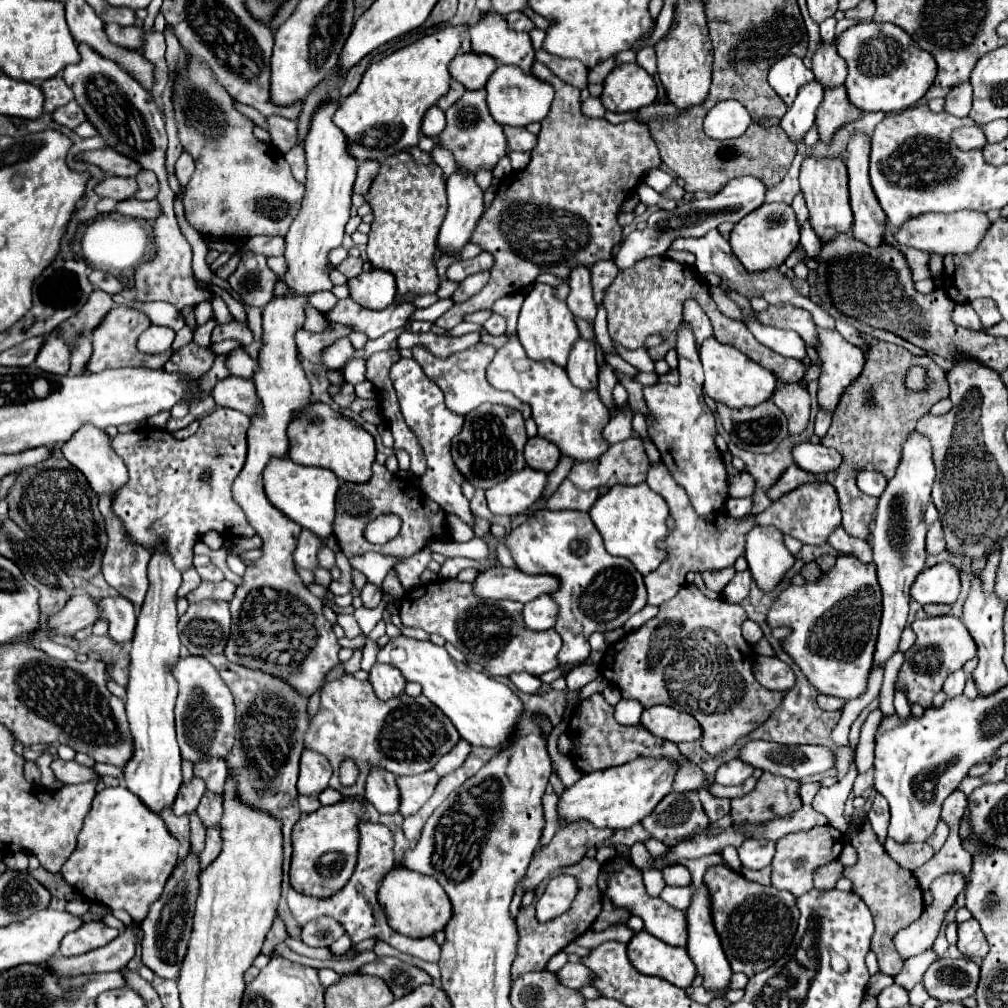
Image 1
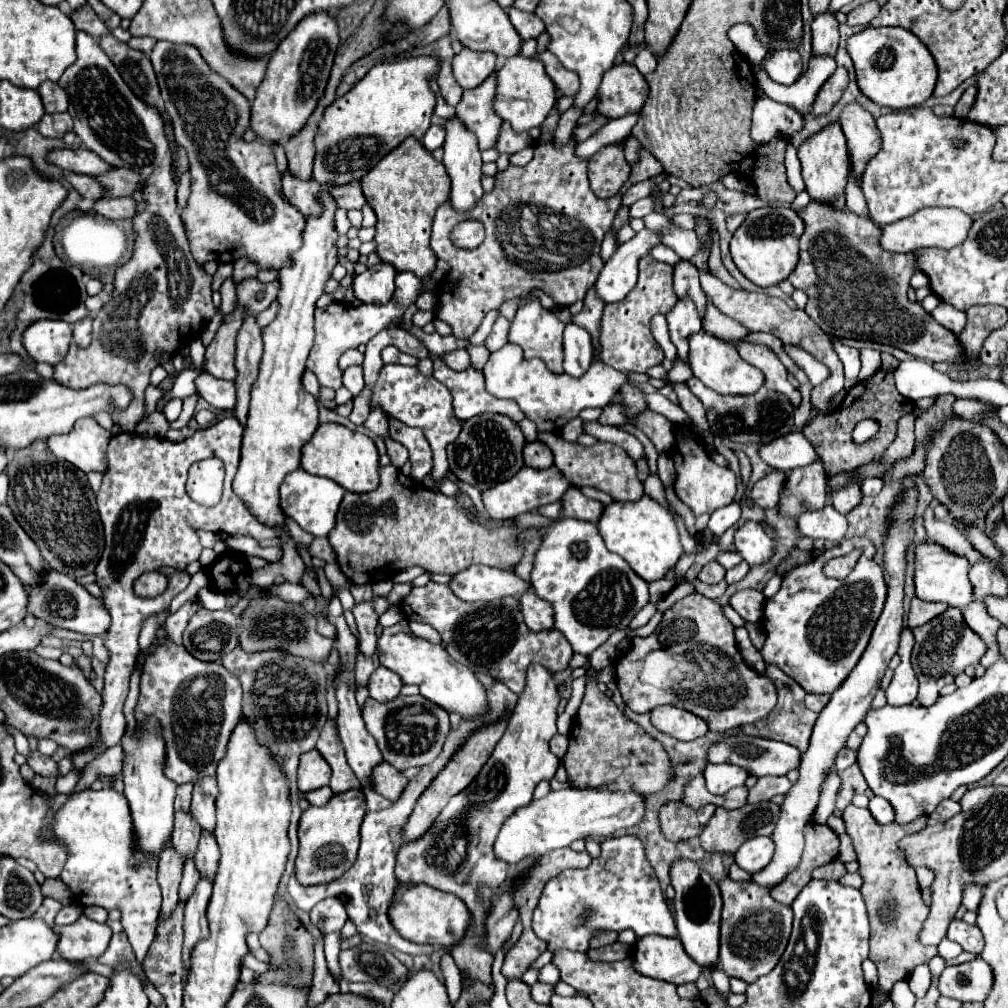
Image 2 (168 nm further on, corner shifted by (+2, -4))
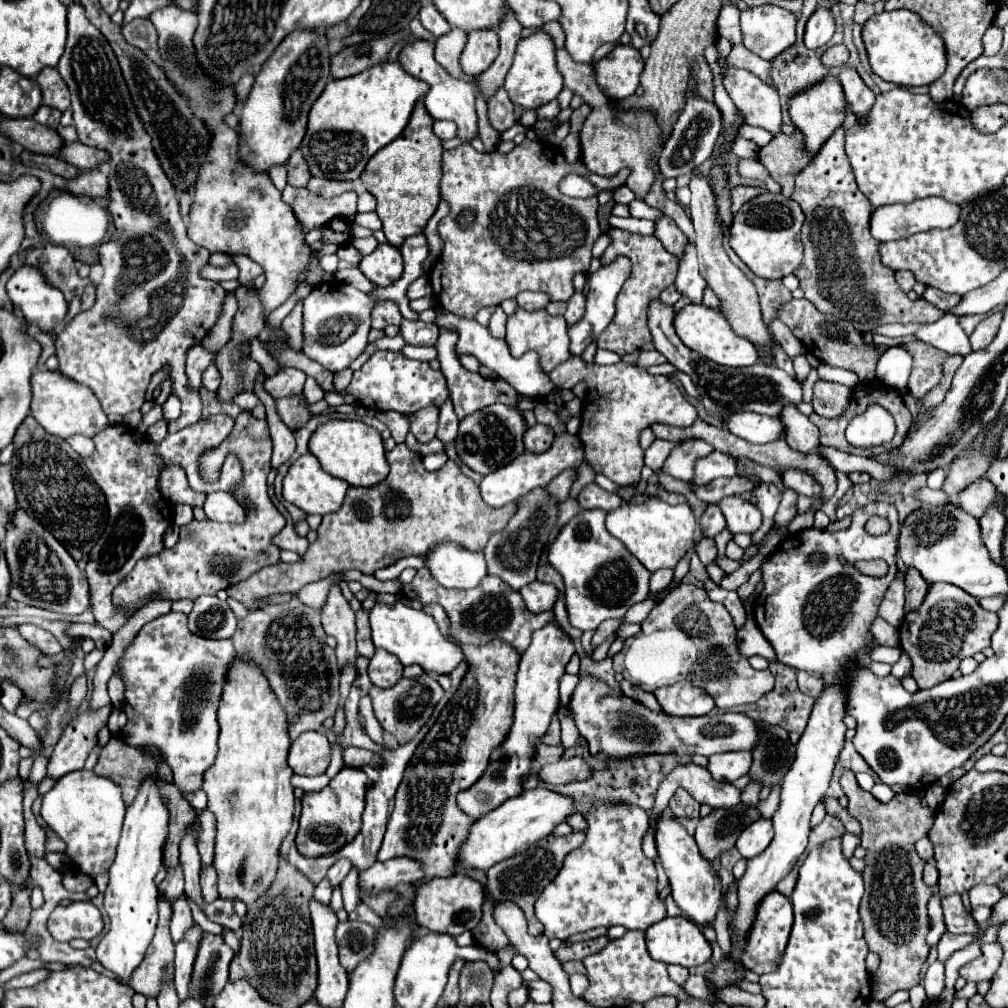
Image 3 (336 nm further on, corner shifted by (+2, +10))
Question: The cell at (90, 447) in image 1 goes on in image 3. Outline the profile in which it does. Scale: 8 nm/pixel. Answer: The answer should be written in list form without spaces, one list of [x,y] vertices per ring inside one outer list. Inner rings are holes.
[[[45,370],[35,372],[31,376],[31,388],[33,388],[31,414],[53,436],[59,436],[63,440],[67,440],[75,434],[93,438],[109,424],[107,414],[101,410],[101,402],[97,402],[97,396],[93,394],[93,390],[89,390],[87,386],[83,386],[67,376],[61,376],[55,372],[45,372]]]

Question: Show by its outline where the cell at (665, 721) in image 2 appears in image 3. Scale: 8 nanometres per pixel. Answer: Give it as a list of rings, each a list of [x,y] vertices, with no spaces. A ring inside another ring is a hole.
[[[679,682],[677,686],[655,690],[655,698],[661,708],[675,718],[707,716],[715,708],[713,698],[709,698],[703,690],[695,690],[695,686],[689,682]]]

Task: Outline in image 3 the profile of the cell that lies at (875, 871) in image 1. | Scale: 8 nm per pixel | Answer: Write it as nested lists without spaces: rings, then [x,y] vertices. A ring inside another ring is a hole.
[[[851,772],[841,776],[841,788],[849,798],[849,814],[861,824],[861,846],[867,850],[867,866],[863,870],[865,894],[859,914],[865,924],[869,950],[881,956],[881,966],[873,974],[873,998],[885,1002],[893,992],[919,984],[919,970],[929,954],[929,946],[925,944],[929,932],[927,902],[933,892],[921,878],[923,860],[915,852],[915,842],[927,834],[935,812],[919,796],[905,792],[883,804],[869,792],[863,792]]]

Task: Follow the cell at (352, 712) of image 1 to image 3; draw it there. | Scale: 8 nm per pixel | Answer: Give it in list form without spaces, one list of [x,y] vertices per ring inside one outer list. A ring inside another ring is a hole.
[[[421,674],[419,678],[401,678],[393,688],[377,688],[371,686],[369,696],[373,700],[373,710],[375,710],[375,718],[379,720],[379,724],[383,726],[385,732],[393,734],[395,740],[399,744],[407,744],[415,738],[415,734],[427,724],[427,720],[431,718],[435,706],[439,704],[439,700],[443,698],[443,688],[439,686],[439,682],[427,674]]]

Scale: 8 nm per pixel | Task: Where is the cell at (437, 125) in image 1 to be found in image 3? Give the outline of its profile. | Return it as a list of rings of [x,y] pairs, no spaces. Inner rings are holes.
[[[435,120],[435,122],[433,122],[433,132],[435,132],[435,136],[441,138],[441,140],[455,138],[455,130],[457,130],[457,126],[455,126],[453,122],[449,122],[449,120]]]

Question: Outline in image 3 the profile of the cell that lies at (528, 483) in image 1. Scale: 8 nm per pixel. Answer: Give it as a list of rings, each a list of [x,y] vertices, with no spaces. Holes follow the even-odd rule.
[[[561,434],[555,438],[553,446],[543,452],[543,454],[533,454],[533,452],[523,452],[521,458],[515,458],[509,466],[503,466],[501,470],[495,470],[493,474],[483,476],[481,482],[481,496],[489,506],[505,506],[509,502],[517,502],[525,494],[529,494],[535,488],[545,488],[555,476],[559,476],[563,470],[577,470],[583,462],[583,450],[581,442],[577,442],[577,436],[571,434]]]

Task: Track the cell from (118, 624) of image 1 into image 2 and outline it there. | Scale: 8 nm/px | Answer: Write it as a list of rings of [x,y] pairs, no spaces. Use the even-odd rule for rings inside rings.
[[[47,570],[41,574],[41,584],[35,590],[33,588],[27,590],[29,590],[27,612],[53,628],[65,628],[79,634],[105,634],[109,630],[109,612],[103,608],[103,602],[91,596],[71,576],[65,576],[57,570]]]

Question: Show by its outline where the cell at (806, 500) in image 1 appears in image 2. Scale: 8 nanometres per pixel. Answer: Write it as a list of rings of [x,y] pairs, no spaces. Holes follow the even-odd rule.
[[[815,460],[805,468],[793,468],[787,476],[787,486],[781,492],[781,514],[797,520],[805,510],[823,508],[829,502],[825,480],[827,476],[821,460]]]

